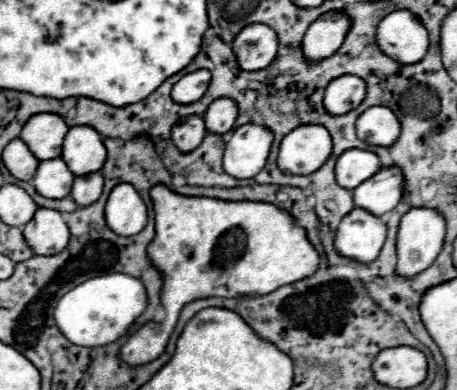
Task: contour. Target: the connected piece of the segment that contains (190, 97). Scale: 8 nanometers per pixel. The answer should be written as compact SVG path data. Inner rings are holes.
M200 69L200 71L188 73L172 87L172 99L184 105L194 103L206 93L208 85L210 85L210 71Z

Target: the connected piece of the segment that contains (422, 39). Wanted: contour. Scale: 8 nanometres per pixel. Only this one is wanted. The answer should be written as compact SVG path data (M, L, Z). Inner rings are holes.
M398 9L380 21L376 41L388 57L410 65L426 55L428 31L414 13Z

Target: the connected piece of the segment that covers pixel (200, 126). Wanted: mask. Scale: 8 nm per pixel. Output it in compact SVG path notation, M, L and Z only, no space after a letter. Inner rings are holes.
M200 115L184 117L172 129L172 141L184 153L196 149L202 143L204 135L206 135L206 127L204 127L204 119Z

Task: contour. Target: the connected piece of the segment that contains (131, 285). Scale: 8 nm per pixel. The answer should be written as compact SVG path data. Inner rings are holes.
M110 273L84 281L68 291L54 309L54 321L69 341L80 347L100 347L118 341L148 307L146 287L126 273Z

